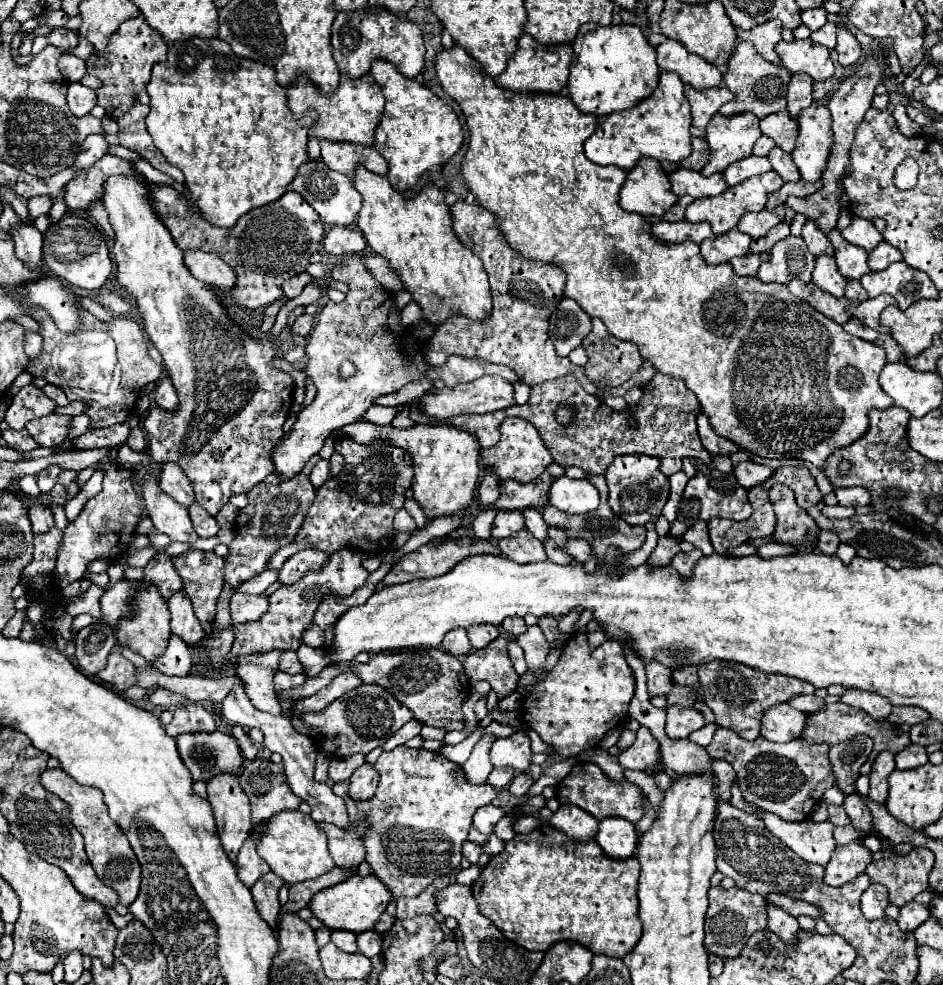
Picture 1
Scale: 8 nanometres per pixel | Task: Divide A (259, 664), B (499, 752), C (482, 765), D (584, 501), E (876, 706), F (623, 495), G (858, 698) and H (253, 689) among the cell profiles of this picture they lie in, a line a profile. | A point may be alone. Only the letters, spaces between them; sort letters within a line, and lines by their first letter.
A H
B
C
D
E G
F

